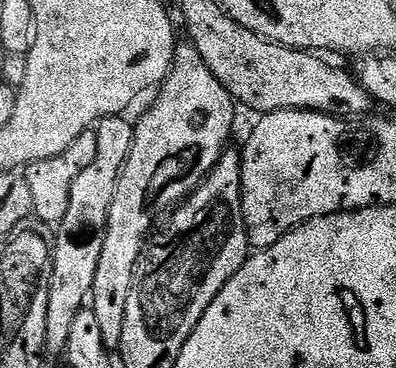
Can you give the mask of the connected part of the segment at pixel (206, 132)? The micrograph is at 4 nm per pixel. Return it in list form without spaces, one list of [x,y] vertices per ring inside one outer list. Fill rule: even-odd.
[[[179,42],[175,46],[175,63],[167,79],[158,89],[159,97],[155,105],[135,124],[133,146],[129,158],[119,175],[113,194],[113,202],[107,211],[107,233],[101,246],[101,262],[97,262],[97,278],[93,278],[93,290],[89,297],[90,307],[95,309],[97,322],[101,325],[101,339],[109,350],[118,349],[121,342],[121,326],[125,326],[125,302],[129,302],[129,290],[133,286],[133,274],[143,255],[147,231],[155,216],[163,211],[174,209],[187,199],[195,187],[203,182],[215,168],[215,163],[228,151],[227,139],[235,124],[236,101],[232,100],[229,90],[211,73],[209,66],[197,54],[189,42]]]

